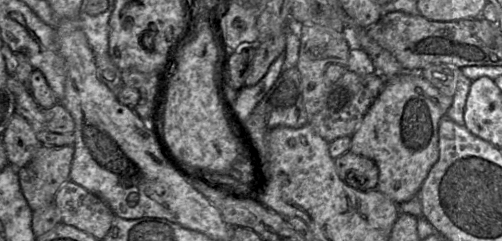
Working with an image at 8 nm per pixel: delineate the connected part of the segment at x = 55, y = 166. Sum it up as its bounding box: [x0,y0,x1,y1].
[17,145,73,212]

